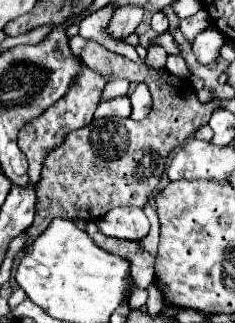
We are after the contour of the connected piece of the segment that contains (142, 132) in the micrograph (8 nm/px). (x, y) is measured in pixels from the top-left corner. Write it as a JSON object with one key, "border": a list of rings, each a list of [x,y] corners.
{"border":[[[93,39],[87,41],[81,61],[111,80],[125,77],[131,83],[147,83],[153,95],[153,107],[149,117],[143,121],[117,117],[93,119],[89,125],[69,133],[65,143],[49,153],[37,185],[37,215],[33,225],[25,231],[29,233],[25,249],[33,245],[33,239],[37,239],[55,217],[71,221],[95,221],[109,213],[109,209],[121,205],[143,209],[163,177],[167,155],[199,127],[207,125],[213,111],[213,105],[205,105],[195,97],[191,81],[167,71],[147,71],[139,63],[107,51]]]}

